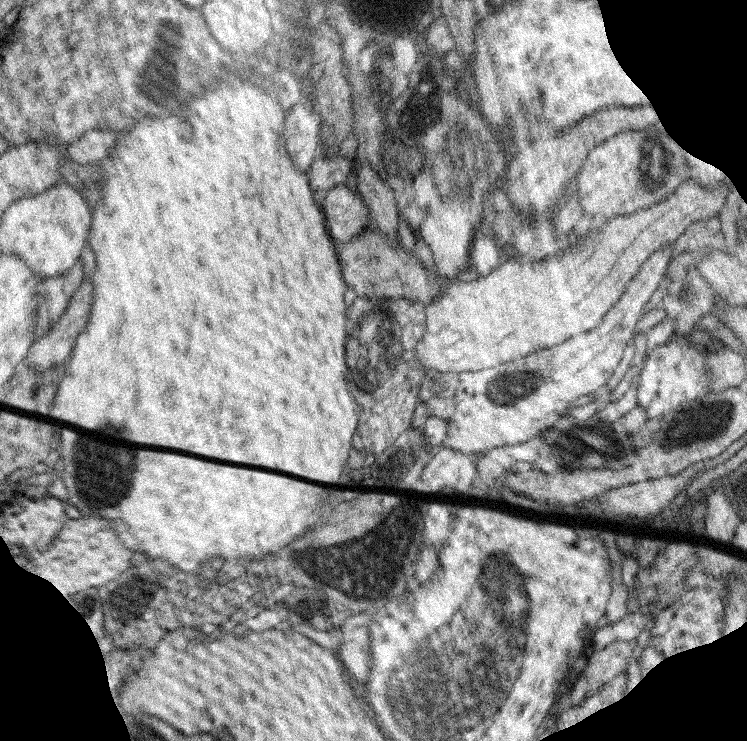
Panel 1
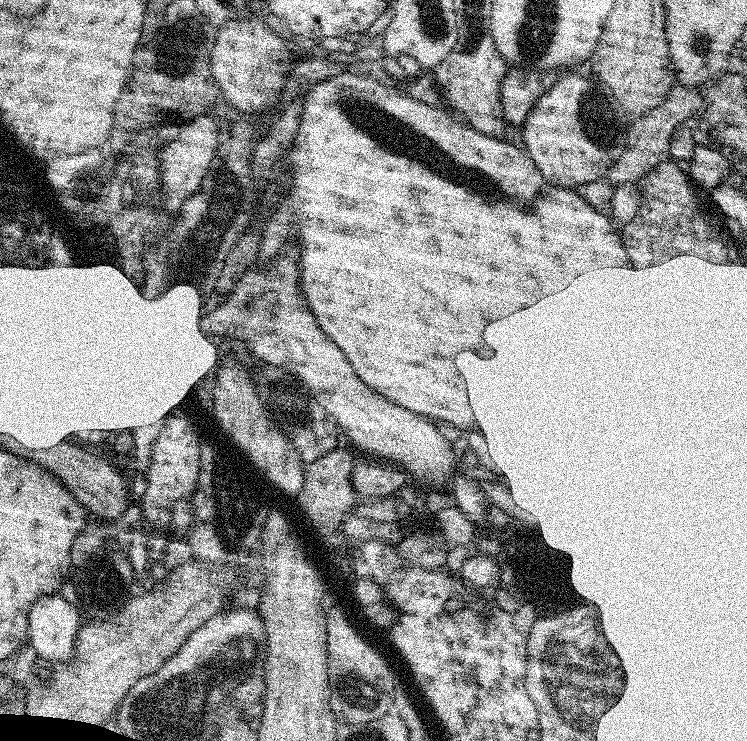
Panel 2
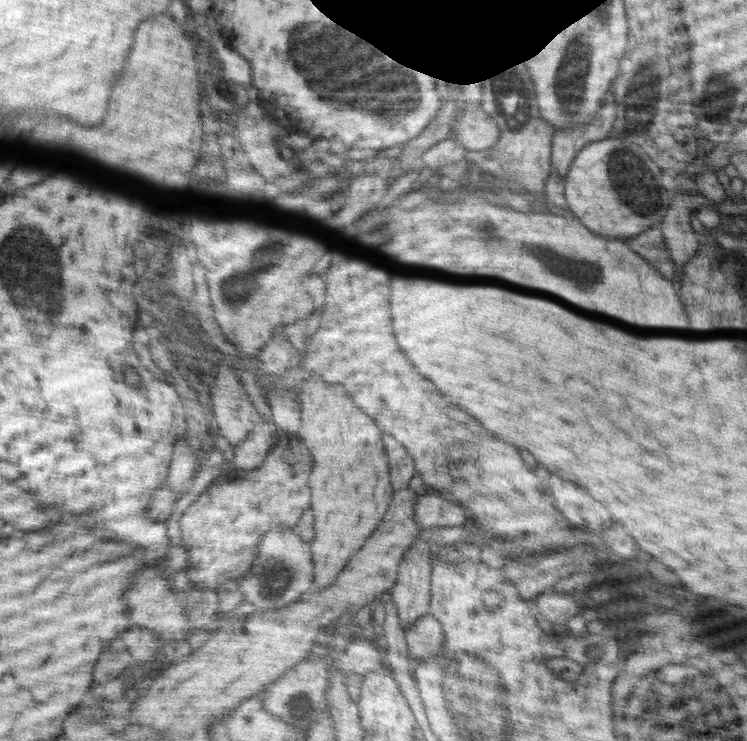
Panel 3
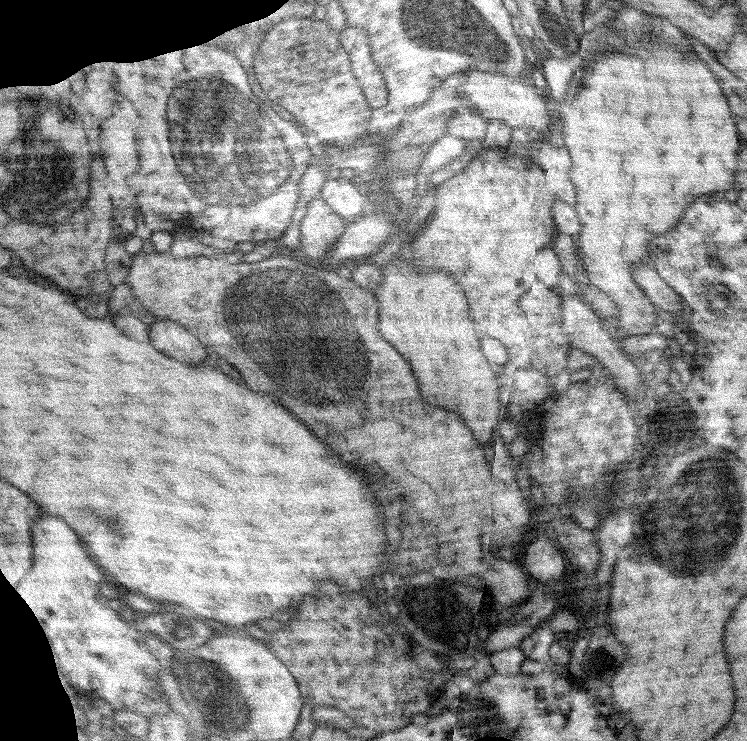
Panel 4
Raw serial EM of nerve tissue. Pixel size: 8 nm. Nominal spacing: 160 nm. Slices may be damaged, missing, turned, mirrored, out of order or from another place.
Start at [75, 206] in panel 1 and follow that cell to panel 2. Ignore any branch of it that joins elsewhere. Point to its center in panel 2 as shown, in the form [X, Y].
[577, 131]

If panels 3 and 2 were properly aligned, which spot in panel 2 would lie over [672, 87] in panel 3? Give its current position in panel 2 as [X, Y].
[662, 15]

